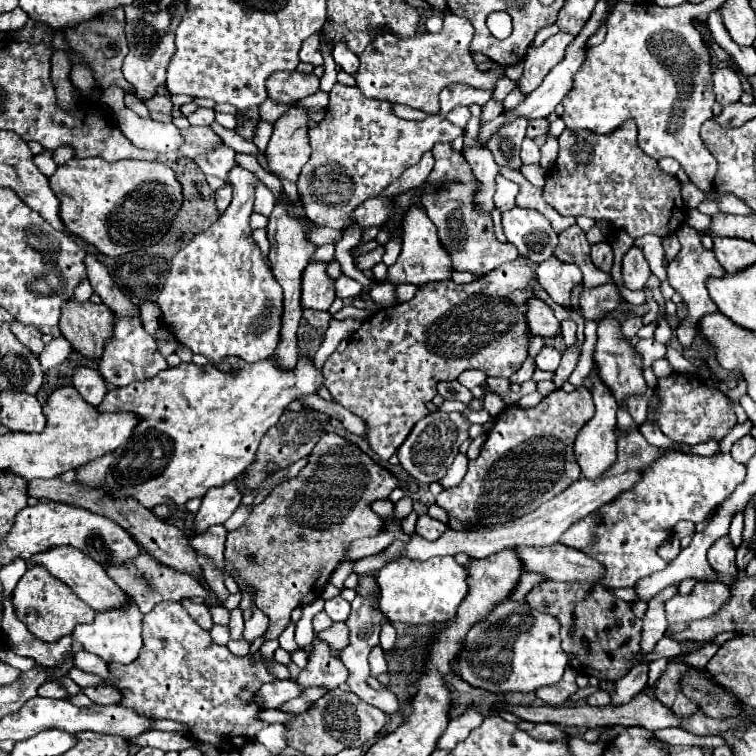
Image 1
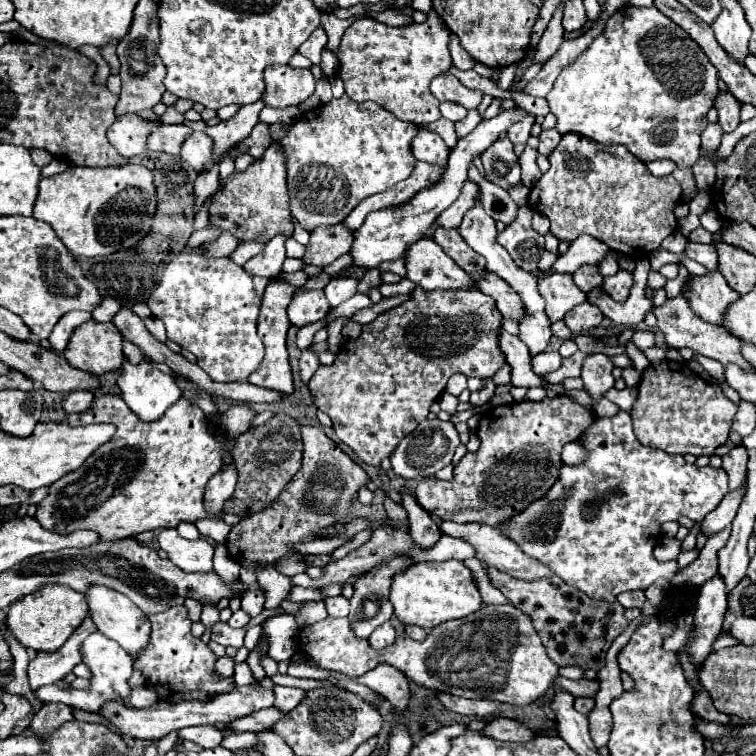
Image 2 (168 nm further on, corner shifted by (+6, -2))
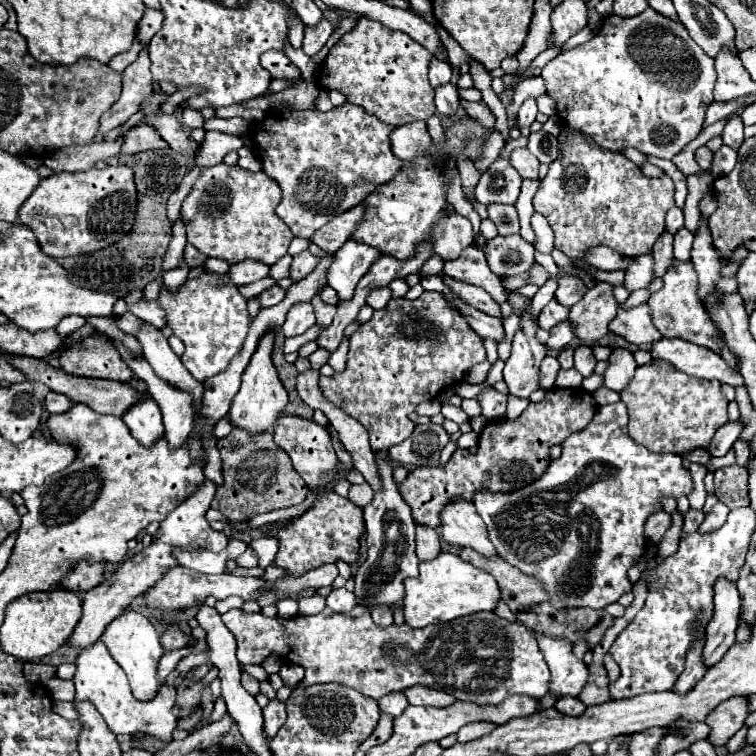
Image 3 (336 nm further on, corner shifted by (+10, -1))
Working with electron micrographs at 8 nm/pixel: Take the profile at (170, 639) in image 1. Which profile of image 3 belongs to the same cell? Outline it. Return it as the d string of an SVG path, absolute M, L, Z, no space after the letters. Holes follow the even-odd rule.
M167 626L167 630L161 634L161 644L165 652L177 650L177 648L187 648L191 642L189 636L185 636L177 626Z

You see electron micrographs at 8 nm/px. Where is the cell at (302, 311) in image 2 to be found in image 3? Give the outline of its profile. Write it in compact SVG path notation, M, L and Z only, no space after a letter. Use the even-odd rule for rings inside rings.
M303 302L303 304L295 304L287 312L287 320L285 320L285 324L283 324L281 330L289 338L289 336L299 336L299 334L307 332L313 324L315 324L313 306L309 302Z

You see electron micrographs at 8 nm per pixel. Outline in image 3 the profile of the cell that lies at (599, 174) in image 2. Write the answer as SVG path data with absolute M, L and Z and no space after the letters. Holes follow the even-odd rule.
M563 128L559 156L539 182L533 206L549 220L555 232L555 248L569 258L583 260L593 246L607 246L633 258L645 252L651 254L655 240L665 230L665 214L675 206L673 194L675 186L667 174L647 178L623 154L597 148L583 132Z

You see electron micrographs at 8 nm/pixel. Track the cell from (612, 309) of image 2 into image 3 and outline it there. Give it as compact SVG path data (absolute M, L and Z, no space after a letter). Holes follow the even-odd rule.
M641 304L631 310L619 310L613 322L609 324L609 330L635 346L653 344L663 338L651 320L651 312L647 304Z

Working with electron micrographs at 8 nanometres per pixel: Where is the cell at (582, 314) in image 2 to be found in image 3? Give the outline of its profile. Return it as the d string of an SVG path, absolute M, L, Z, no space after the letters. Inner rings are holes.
M565 320L561 324L557 324L555 328L549 330L549 340L545 342L545 346L549 350L561 350L565 346L569 346L573 342L573 328L571 328L571 322Z

